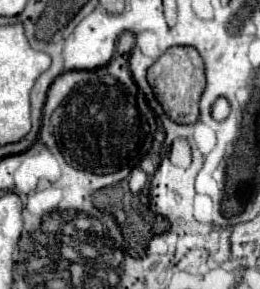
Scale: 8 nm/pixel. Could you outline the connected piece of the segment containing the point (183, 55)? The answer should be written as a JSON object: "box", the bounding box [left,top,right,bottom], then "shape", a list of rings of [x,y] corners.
{"box":[148,47,204,123],"shape":[[[170,47],[150,69],[148,69],[148,83],[156,99],[160,101],[162,109],[168,117],[176,123],[196,123],[198,121],[198,103],[204,91],[204,63],[200,53],[194,47]]]}

